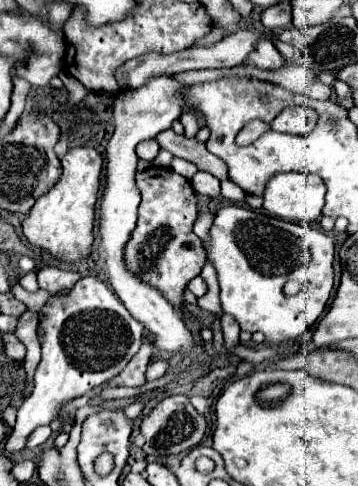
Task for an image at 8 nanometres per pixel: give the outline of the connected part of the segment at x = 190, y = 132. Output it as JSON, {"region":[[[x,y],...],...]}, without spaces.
{"region":[[[184,110],[182,116],[180,116],[180,122],[184,124],[184,128],[186,128],[186,136],[188,136],[188,138],[194,138],[196,132],[200,130],[200,114],[194,112],[194,110],[190,110],[190,112]]]}

